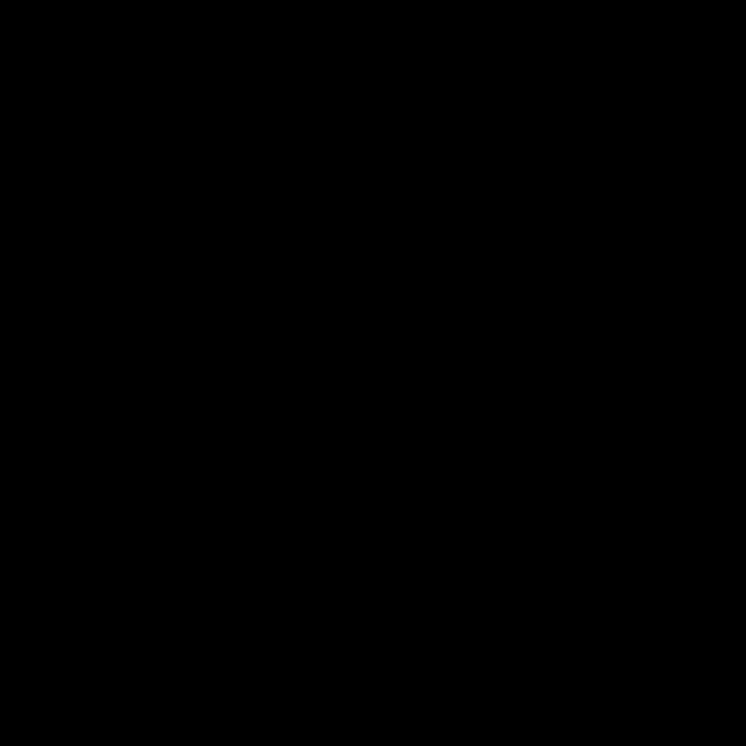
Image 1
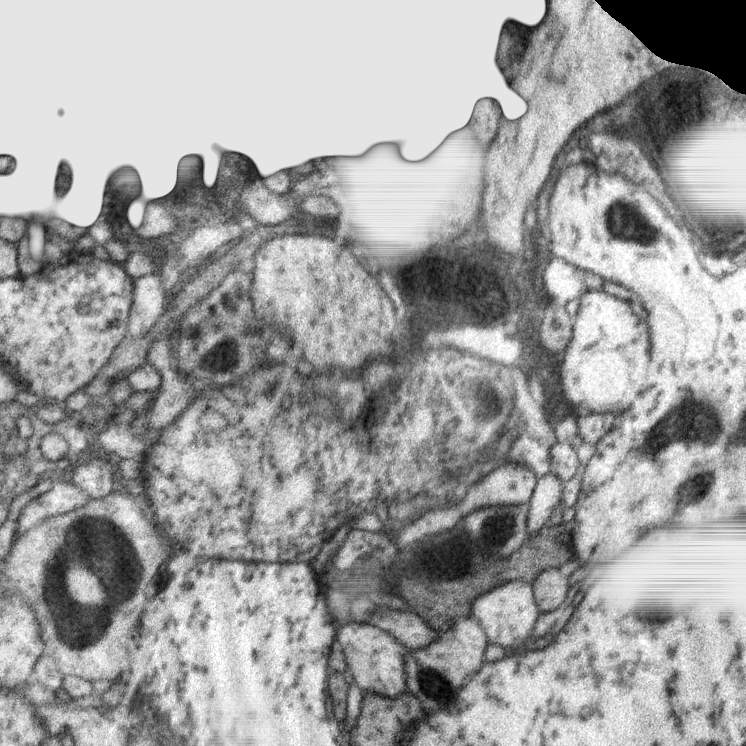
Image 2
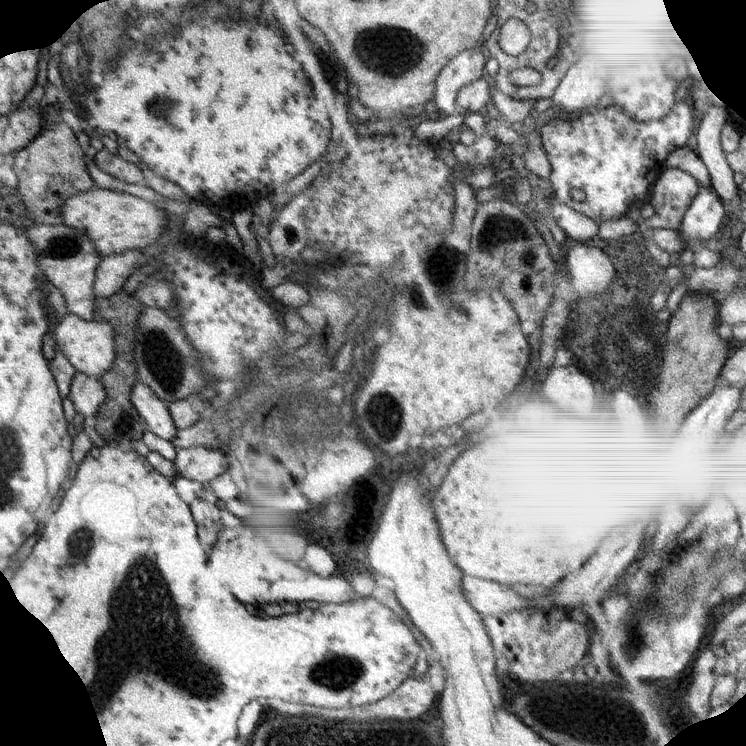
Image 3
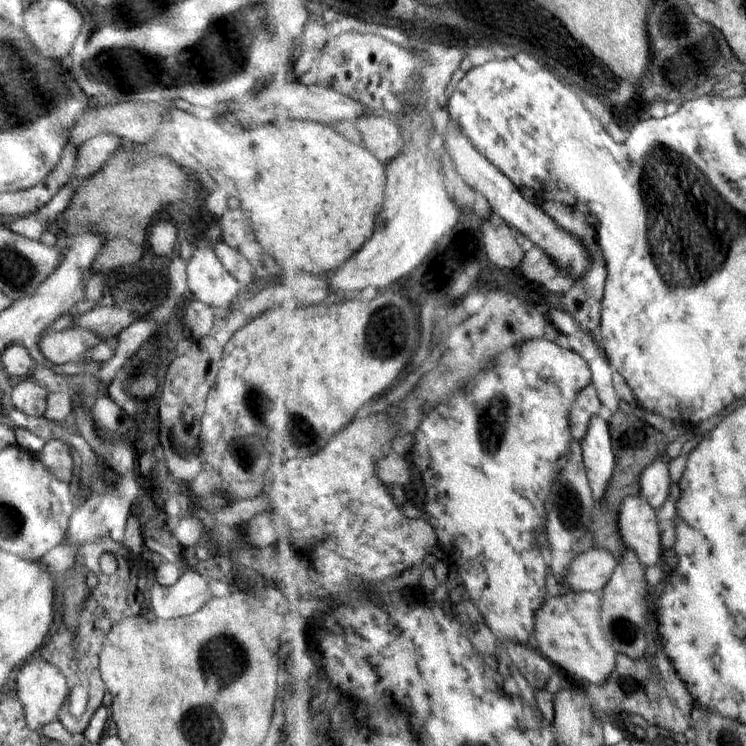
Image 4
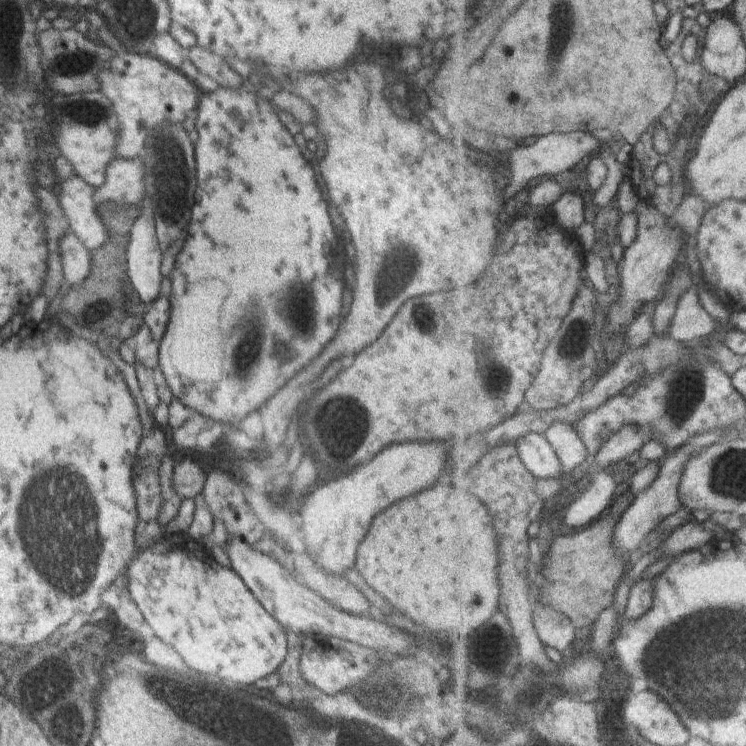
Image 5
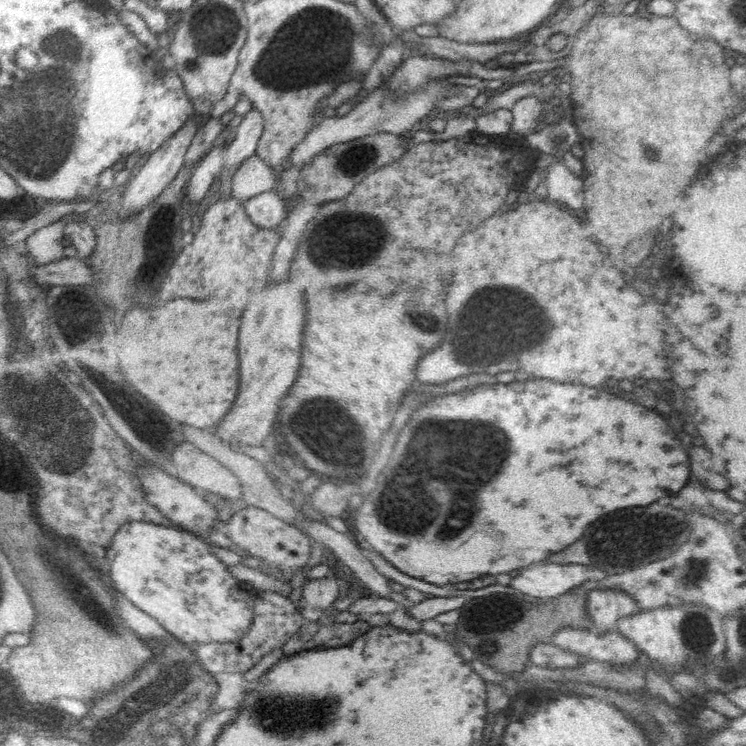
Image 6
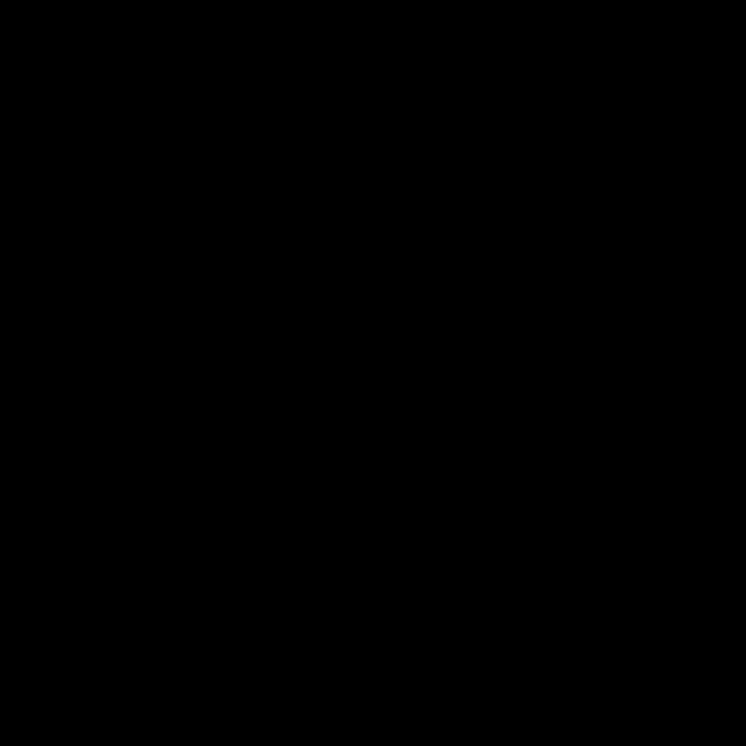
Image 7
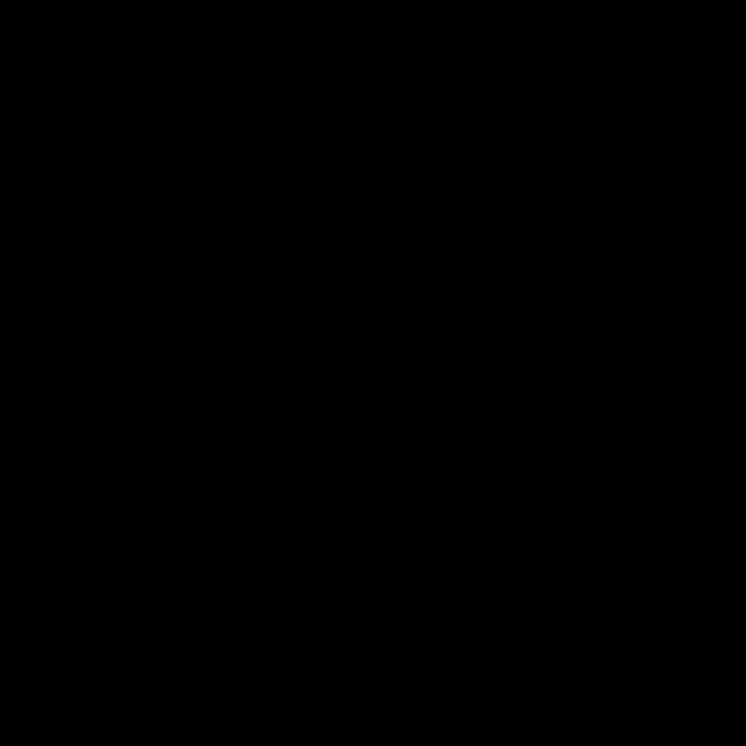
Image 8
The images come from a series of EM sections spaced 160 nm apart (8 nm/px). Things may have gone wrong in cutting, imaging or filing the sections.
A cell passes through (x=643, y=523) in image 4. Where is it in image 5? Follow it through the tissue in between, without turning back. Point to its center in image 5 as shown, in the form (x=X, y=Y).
(x=77, y=198)

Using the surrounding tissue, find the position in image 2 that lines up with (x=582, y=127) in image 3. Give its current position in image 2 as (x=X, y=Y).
(x=45, y=360)

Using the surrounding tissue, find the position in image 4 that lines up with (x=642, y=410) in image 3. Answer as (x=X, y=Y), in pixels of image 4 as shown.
(x=148, y=219)

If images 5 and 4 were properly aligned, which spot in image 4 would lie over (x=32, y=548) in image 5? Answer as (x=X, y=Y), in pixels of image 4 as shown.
(x=711, y=192)

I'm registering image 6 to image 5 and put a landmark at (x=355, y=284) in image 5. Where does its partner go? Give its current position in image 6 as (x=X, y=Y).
(x=466, y=382)

